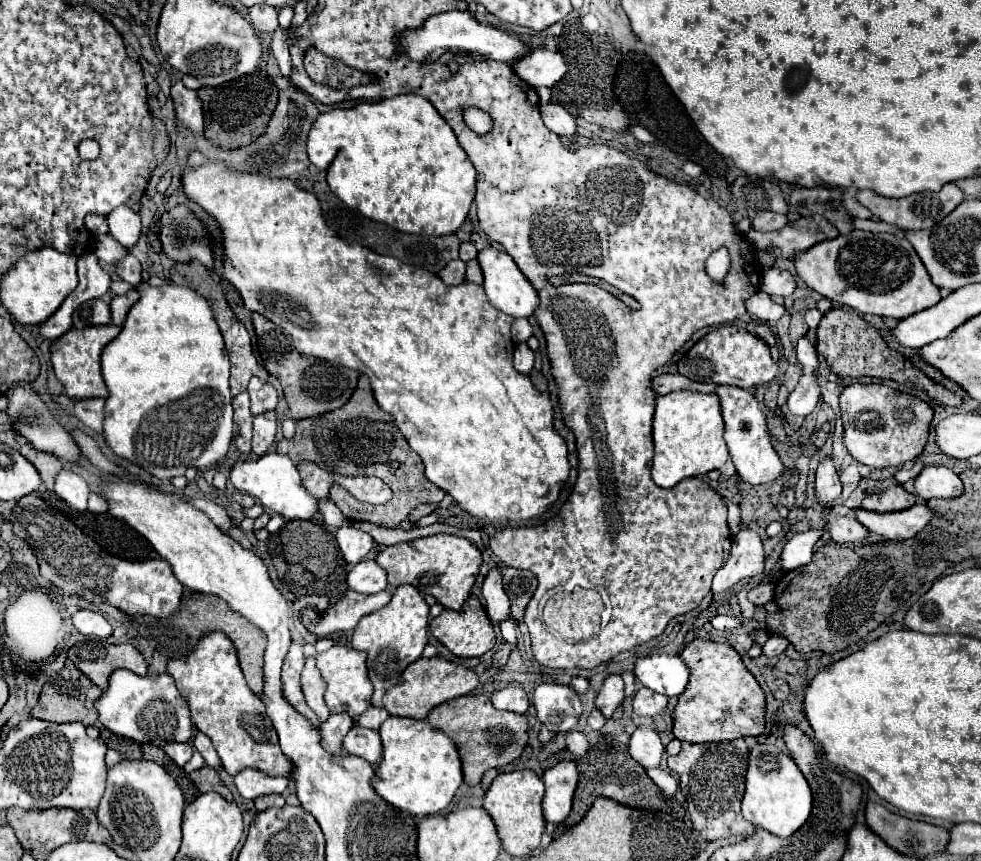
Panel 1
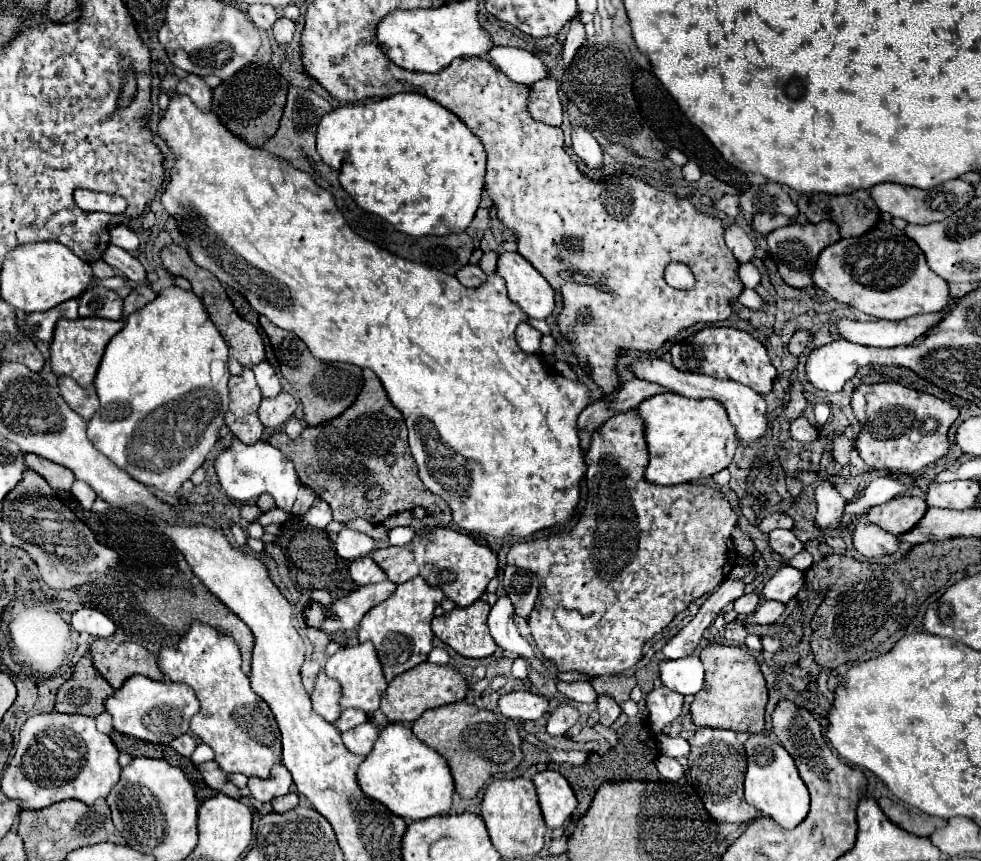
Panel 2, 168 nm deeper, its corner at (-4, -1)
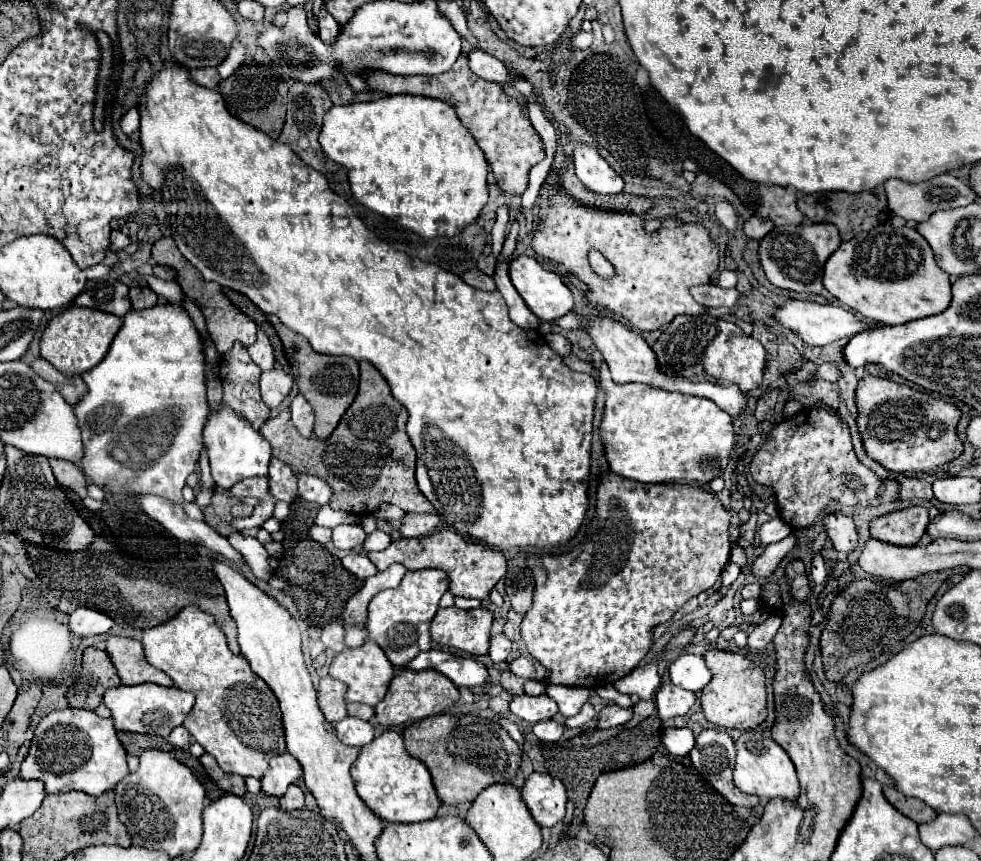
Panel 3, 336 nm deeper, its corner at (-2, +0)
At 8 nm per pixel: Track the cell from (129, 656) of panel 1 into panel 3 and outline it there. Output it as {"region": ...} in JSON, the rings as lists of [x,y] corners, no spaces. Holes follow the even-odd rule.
{"region":[[[110,637],[106,641],[106,651],[118,669],[118,675],[124,685],[140,685],[140,683],[156,683],[162,687],[172,687],[172,679],[160,669],[152,667],[146,657],[142,643],[126,637]]]}

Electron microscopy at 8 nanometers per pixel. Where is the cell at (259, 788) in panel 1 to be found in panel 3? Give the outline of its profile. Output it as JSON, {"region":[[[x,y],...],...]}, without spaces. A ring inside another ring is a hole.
{"region":[[[290,753],[276,755],[270,759],[270,769],[262,777],[262,791],[280,797],[286,793],[286,787],[298,779],[302,779],[302,765]]]}

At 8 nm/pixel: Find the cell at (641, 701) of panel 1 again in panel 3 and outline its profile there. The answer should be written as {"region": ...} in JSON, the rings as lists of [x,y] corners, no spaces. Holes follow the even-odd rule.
{"region":[[[666,683],[656,691],[654,699],[656,699],[660,719],[666,721],[666,719],[672,719],[676,715],[686,715],[694,705],[696,695],[692,691],[686,691],[682,687]]]}

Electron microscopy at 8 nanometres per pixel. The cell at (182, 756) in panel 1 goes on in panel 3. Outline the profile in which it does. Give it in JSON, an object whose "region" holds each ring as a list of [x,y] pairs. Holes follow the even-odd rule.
{"region":[[[180,725],[180,727],[176,727],[172,733],[170,733],[170,737],[168,737],[168,741],[174,745],[174,747],[180,747],[180,749],[186,749],[188,745],[190,745],[190,741],[192,741],[192,735],[188,733],[188,729],[184,727],[184,725]]]}

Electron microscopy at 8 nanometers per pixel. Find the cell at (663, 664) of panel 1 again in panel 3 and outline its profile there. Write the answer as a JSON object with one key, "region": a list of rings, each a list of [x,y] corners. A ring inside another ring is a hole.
{"region":[[[692,653],[680,655],[670,665],[668,673],[670,673],[670,679],[674,685],[688,689],[688,691],[694,691],[694,693],[700,693],[712,679],[710,669],[706,667],[704,659],[698,655],[692,655]]]}

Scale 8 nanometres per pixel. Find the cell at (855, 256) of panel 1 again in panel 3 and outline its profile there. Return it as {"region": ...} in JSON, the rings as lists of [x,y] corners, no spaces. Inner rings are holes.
{"region":[[[882,223],[840,245],[824,267],[824,287],[856,313],[884,325],[900,325],[942,313],[950,301],[950,279],[936,265],[932,247],[912,227]]]}

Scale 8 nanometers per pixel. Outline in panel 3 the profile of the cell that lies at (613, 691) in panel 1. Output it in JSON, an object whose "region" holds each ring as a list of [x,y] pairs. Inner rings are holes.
{"region":[[[606,705],[598,713],[598,727],[600,729],[612,729],[618,725],[624,725],[632,719],[632,709],[624,709],[620,705]]]}

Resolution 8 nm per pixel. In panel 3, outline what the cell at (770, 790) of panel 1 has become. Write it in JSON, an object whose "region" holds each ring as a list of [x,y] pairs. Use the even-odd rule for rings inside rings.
{"region":[[[762,727],[742,733],[740,739],[736,741],[734,783],[744,793],[770,797],[770,799],[788,797],[792,801],[800,793],[800,783],[798,783],[798,775],[792,759]]]}

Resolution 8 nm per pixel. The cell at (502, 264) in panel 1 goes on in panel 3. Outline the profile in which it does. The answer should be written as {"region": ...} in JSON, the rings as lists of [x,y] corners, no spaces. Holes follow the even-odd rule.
{"region":[[[516,257],[516,259],[512,259],[512,263],[510,263],[510,279],[512,279],[512,285],[516,287],[516,291],[520,293],[520,297],[530,307],[530,311],[542,321],[552,323],[552,321],[564,317],[566,313],[570,313],[572,307],[574,307],[572,291],[562,283],[560,275],[550,271],[550,269],[544,269],[532,257]]]}

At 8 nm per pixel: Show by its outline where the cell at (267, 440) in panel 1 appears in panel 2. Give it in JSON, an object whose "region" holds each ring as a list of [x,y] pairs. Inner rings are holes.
{"region":[[[282,392],[276,398],[262,400],[262,404],[258,408],[258,418],[260,418],[264,430],[274,432],[284,426],[284,422],[294,414],[294,410],[296,410],[296,400],[290,394]]]}

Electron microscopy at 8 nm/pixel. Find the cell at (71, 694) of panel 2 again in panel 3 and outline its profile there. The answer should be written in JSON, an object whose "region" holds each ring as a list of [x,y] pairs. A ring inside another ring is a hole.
{"region":[[[88,647],[82,657],[82,671],[76,683],[68,689],[70,707],[96,709],[102,703],[106,689],[118,687],[120,677],[116,667],[110,663],[110,655],[104,649]]]}

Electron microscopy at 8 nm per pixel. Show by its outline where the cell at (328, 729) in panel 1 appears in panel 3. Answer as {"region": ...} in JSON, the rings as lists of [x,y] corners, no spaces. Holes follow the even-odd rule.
{"region":[[[348,703],[348,715],[368,721],[374,715],[374,709],[370,705],[362,705],[362,703]]]}

